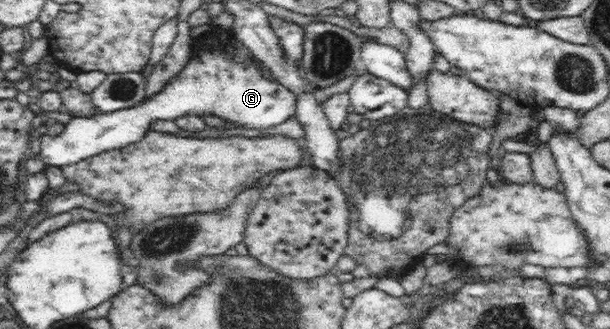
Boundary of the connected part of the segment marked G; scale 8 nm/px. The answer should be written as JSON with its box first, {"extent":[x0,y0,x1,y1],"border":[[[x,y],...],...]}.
{"extent":[39,28,296,168],"border":[[[216,28],[213,36],[192,38],[189,60],[161,90],[151,93],[135,106],[115,112],[99,112],[92,117],[71,115],[57,135],[39,137],[40,157],[46,167],[61,168],[108,150],[123,148],[145,138],[157,120],[177,120],[183,116],[215,116],[232,126],[267,130],[283,124],[296,113],[296,98],[277,79],[265,76],[263,65],[248,47],[236,38],[235,31]]]}

